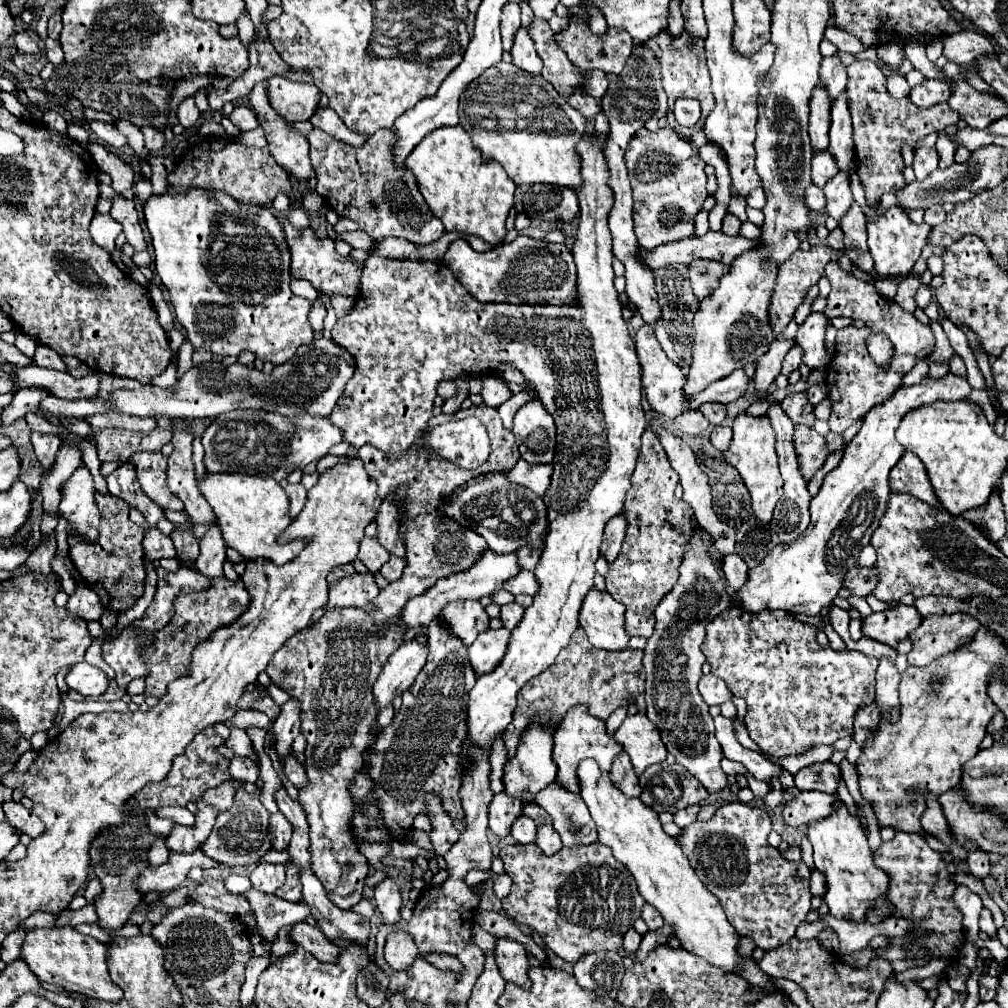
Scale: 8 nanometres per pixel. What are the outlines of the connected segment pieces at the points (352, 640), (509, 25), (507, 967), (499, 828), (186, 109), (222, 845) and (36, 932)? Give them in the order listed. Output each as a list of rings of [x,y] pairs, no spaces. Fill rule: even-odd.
[[[485,403],[479,406],[473,405],[470,409],[461,409],[455,415],[442,413],[433,416],[429,424],[432,428],[441,422],[461,420],[469,416],[476,416],[480,419],[485,425],[491,441],[492,454],[489,455],[486,465],[482,465],[480,469],[466,470],[458,468],[452,463],[444,461],[440,455],[434,455],[427,448],[412,448],[410,451],[398,455],[384,453],[376,447],[370,447],[370,445],[362,445],[358,449],[356,455],[358,455],[358,459],[362,459],[364,469],[370,475],[370,479],[378,485],[380,499],[386,499],[390,493],[394,493],[398,489],[406,489],[406,499],[400,505],[404,511],[402,511],[400,529],[398,529],[398,535],[404,537],[406,555],[408,555],[404,573],[398,581],[384,587],[380,591],[380,595],[362,609],[350,607],[350,609],[342,609],[342,611],[326,611],[324,617],[320,619],[320,623],[312,625],[306,631],[306,637],[302,637],[302,633],[290,637],[282,645],[282,649],[272,657],[272,661],[268,663],[268,669],[266,669],[270,679],[278,687],[282,687],[290,695],[298,695],[298,699],[302,699],[302,729],[300,731],[302,731],[302,735],[306,737],[306,743],[308,743],[306,745],[306,763],[304,763],[306,775],[308,775],[308,787],[304,787],[300,791],[298,801],[302,803],[302,807],[308,815],[308,823],[310,823],[310,841],[312,841],[310,853],[312,853],[312,861],[314,861],[314,873],[318,873],[318,879],[324,885],[328,899],[332,903],[336,903],[336,907],[340,907],[340,909],[350,909],[352,905],[356,905],[362,899],[364,881],[366,881],[368,871],[370,871],[366,857],[358,851],[358,847],[350,839],[350,815],[354,813],[354,805],[352,805],[348,787],[354,779],[354,773],[360,771],[362,765],[364,765],[362,753],[368,749],[370,727],[376,721],[374,703],[370,703],[372,685],[374,685],[378,673],[382,671],[388,655],[402,643],[402,635],[404,635],[402,629],[390,631],[390,635],[386,635],[386,639],[374,639],[368,633],[378,629],[382,623],[388,623],[392,617],[400,615],[400,611],[402,611],[402,607],[408,599],[412,599],[416,595],[422,595],[438,579],[450,577],[458,571],[468,571],[490,549],[486,539],[482,539],[478,533],[462,527],[458,521],[452,521],[450,517],[440,515],[440,507],[446,501],[446,497],[452,495],[468,479],[484,475],[484,473],[492,473],[492,471],[508,471],[520,459],[514,435],[510,431],[506,431],[497,409],[488,407]]]
[[[510,3],[506,9],[502,9],[502,45],[504,51],[512,49],[514,43],[514,31],[520,29],[520,5]]]
[[[498,939],[496,947],[496,963],[500,965],[500,975],[506,983],[514,983],[522,989],[530,989],[532,981],[528,977],[528,953],[526,949],[510,939]]]
[[[498,793],[488,805],[488,829],[496,837],[506,837],[510,835],[510,827],[520,817],[520,813],[522,813],[520,799],[514,799],[506,793]]]
[[[194,95],[187,97],[178,107],[177,117],[185,130],[194,127],[201,115],[199,109],[194,108],[195,98]]]
[[[244,783],[236,797],[234,805],[228,811],[218,813],[218,819],[214,823],[214,829],[210,837],[204,841],[200,847],[204,855],[218,863],[228,863],[228,865],[254,865],[258,859],[270,851],[270,839],[268,839],[268,819],[270,813],[264,809],[264,805],[258,799],[260,791],[254,783]]]
[[[48,927],[48,929],[32,929],[26,933],[22,945],[22,959],[28,963],[32,973],[42,981],[56,985],[64,991],[78,991],[86,997],[116,1003],[122,999],[122,991],[108,973],[108,947],[94,937],[80,935],[76,929],[66,927]]]

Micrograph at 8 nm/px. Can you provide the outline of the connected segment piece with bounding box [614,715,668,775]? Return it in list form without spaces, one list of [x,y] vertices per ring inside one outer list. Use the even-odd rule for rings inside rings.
[[[630,715],[624,719],[614,739],[630,755],[636,775],[642,775],[646,767],[662,763],[666,759],[666,747],[658,729],[646,719],[646,715]]]

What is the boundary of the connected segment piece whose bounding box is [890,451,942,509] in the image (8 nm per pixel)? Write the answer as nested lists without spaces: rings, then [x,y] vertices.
[[[906,451],[902,455],[902,459],[892,467],[890,489],[892,489],[892,493],[910,493],[936,509],[942,507],[938,497],[934,495],[934,487],[930,485],[930,479],[926,475],[922,461],[914,453]]]

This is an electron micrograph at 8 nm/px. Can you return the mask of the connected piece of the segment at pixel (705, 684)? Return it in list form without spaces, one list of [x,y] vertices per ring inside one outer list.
[[[702,675],[700,683],[698,683],[700,695],[708,705],[722,705],[724,701],[728,701],[732,697],[730,689],[726,687],[726,683],[722,679],[718,679],[716,675]]]

